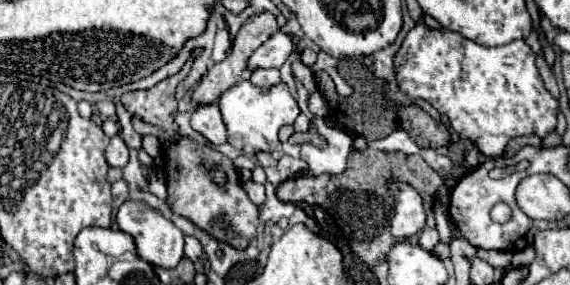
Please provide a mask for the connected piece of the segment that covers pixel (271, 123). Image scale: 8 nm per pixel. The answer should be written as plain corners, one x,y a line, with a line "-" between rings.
240,81
220,95
218,107
228,129
228,143
240,149
244,155
256,155
258,151
274,151
278,145
280,127
294,123
294,119
300,113
298,103
290,95
286,83
258,87
250,81

